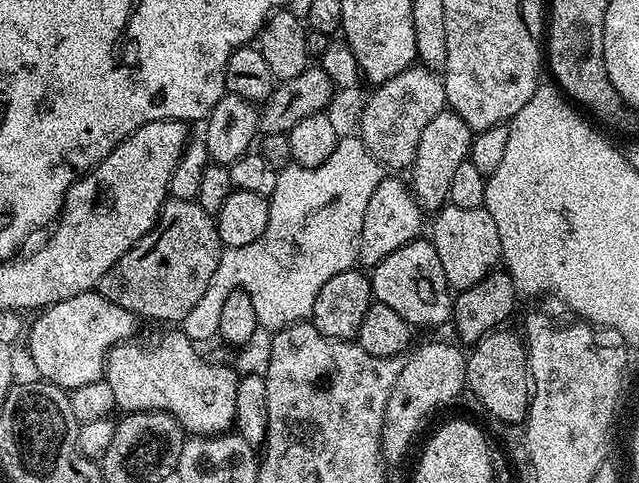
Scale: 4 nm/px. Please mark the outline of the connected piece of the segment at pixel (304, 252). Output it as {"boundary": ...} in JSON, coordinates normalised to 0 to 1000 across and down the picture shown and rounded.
{"boundary":[[[560,282],[534,284],[531,298],[516,315],[516,331],[510,340],[498,340],[498,348],[455,342],[435,358],[435,381],[429,381],[429,398],[419,412],[423,455],[416,464],[416,480],[397,497],[397,505],[385,505],[379,513],[355,513],[346,524],[341,555],[322,596],[316,605],[316,621],[297,638],[290,654],[285,681],[288,694],[308,712],[326,708],[343,694],[341,654],[347,654],[347,629],[354,629],[354,613],[368,600],[382,600],[397,629],[397,646],[404,646],[408,677],[419,687],[459,675],[463,667],[487,660],[491,646],[491,619],[496,617],[504,588],[516,580],[516,571],[529,571],[529,563],[541,563],[559,549],[567,497],[567,453],[573,449],[573,422],[579,422],[579,406],[585,406],[585,389],[604,364],[604,348],[576,313],[573,298]]]}

